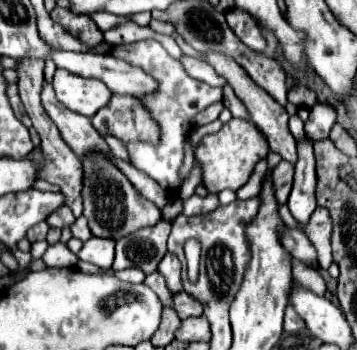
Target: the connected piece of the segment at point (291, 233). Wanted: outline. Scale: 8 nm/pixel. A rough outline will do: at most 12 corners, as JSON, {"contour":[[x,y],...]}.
{"contour":[[284,228],[282,242],[294,258],[318,262],[304,232]]}

